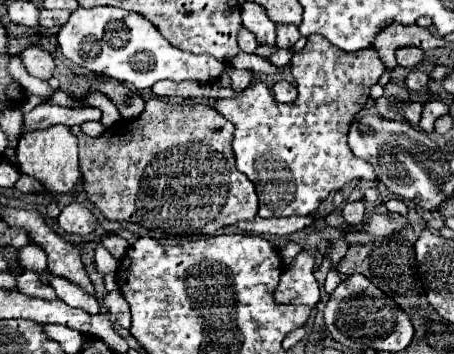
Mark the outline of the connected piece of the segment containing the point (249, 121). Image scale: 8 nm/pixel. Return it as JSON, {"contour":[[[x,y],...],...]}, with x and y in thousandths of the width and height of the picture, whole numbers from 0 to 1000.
{"contour":[[[687,96],[674,130],[652,147],[639,169],[643,212],[656,243],[656,277],[643,294],[617,294],[599,277],[586,232],[555,226],[524,271],[476,282],[463,299],[476,305],[502,345],[515,350],[511,424],[520,446],[520,475],[537,486],[564,525],[573,565],[568,610],[683,610],[722,559],[727,542],[749,537],[762,514],[780,503],[828,508],[824,475],[811,458],[780,446],[762,407],[762,379],[815,277],[815,243],[833,232],[850,186],[824,136],[802,136],[789,147],[753,147],[744,130],[727,124],[714,102]]]}

